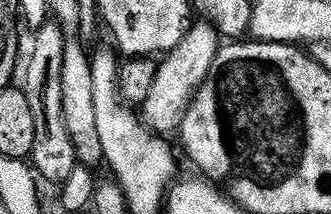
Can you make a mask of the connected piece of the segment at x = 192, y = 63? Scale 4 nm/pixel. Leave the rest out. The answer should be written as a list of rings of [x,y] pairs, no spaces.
[[[195,21],[187,28],[185,37],[181,37],[181,41],[177,41],[177,45],[173,45],[173,49],[158,60],[156,75],[141,104],[142,121],[156,135],[167,137],[170,136],[170,131],[171,134],[178,132],[187,106],[190,105],[196,89],[205,81],[220,46],[221,36],[214,24],[210,21]]]

